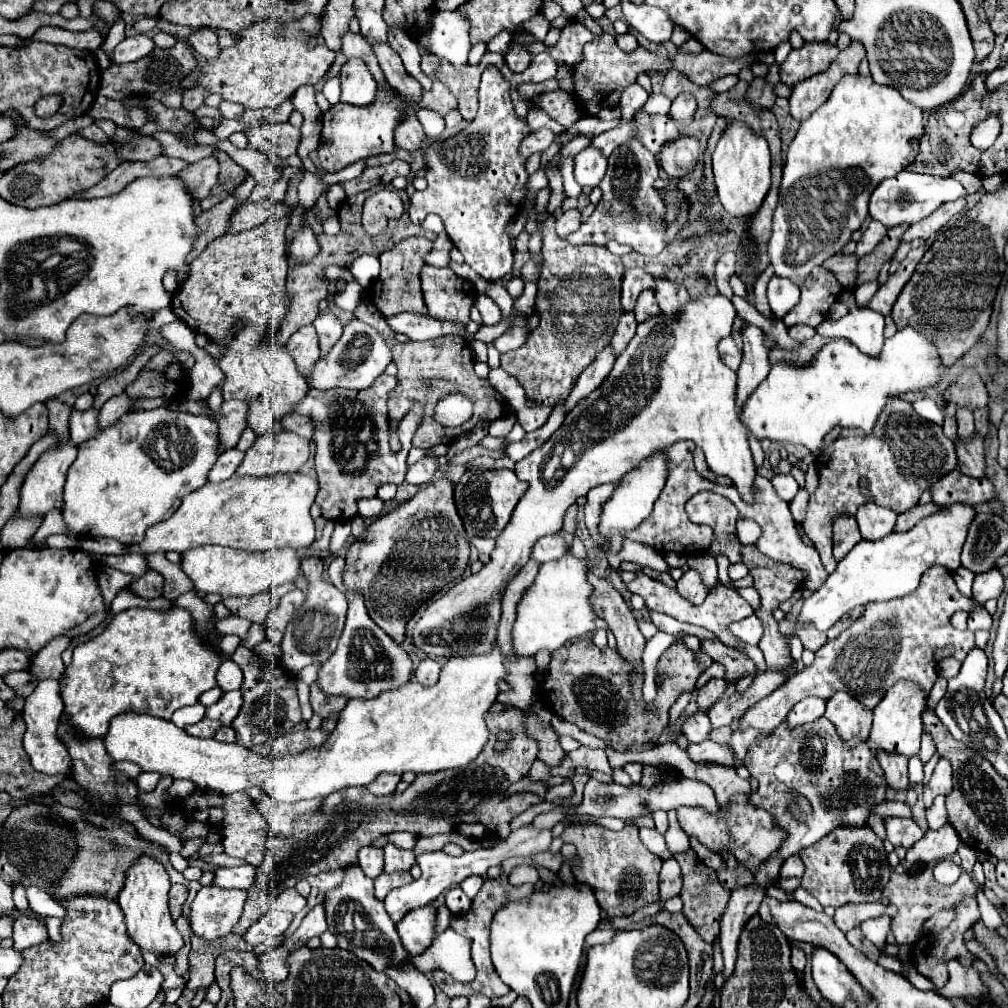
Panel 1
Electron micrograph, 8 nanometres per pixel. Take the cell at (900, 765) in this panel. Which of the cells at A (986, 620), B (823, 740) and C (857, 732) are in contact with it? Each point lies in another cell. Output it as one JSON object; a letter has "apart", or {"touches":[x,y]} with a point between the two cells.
{"A":"apart","B":{"touches":[882,771]},"C":"apart"}

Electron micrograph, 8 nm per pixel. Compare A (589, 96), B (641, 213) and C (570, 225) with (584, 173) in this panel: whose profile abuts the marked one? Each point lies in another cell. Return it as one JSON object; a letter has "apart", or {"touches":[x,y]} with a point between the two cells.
{"A":"apart","B":{"touches":[604,173]},"C":"apart"}

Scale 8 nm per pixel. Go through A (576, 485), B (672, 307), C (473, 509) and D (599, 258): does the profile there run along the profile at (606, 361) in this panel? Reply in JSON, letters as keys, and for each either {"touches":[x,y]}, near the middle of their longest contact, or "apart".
{"A":{"touches":[597,388]},"B":"apart","C":"apart","D":{"touches":[582,371]}}

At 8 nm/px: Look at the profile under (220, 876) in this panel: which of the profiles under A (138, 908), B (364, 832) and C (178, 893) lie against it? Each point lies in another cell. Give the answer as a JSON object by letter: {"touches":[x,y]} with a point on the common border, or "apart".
{"A":"apart","B":{"touches":[253,880]},"C":"apart"}

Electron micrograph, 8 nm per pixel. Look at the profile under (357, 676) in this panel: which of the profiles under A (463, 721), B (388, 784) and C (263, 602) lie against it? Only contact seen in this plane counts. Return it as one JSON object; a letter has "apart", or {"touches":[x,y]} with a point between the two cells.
{"A":{"touches":[380,693]},"B":"apart","C":"apart"}

